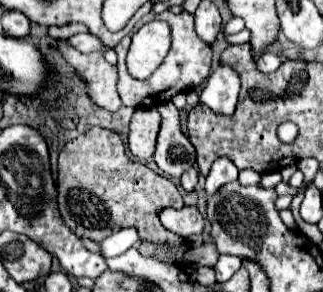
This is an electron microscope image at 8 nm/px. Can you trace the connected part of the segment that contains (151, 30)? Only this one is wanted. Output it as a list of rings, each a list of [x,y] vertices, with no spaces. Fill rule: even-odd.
[[[152,20],[144,24],[132,36],[127,54],[130,75],[140,80],[148,78],[162,64],[164,56],[168,54],[168,48],[170,48],[168,24],[162,20]]]

